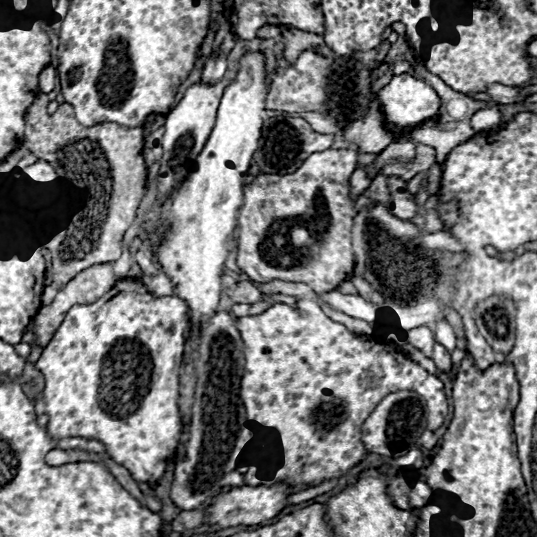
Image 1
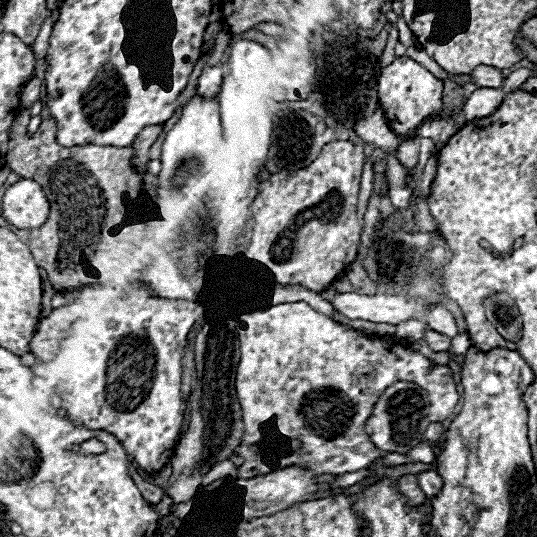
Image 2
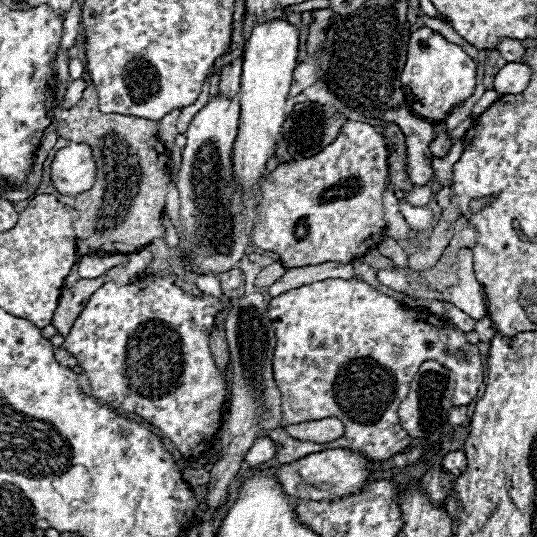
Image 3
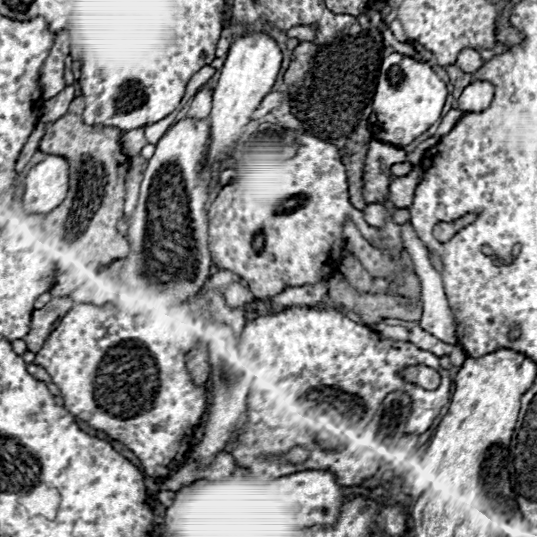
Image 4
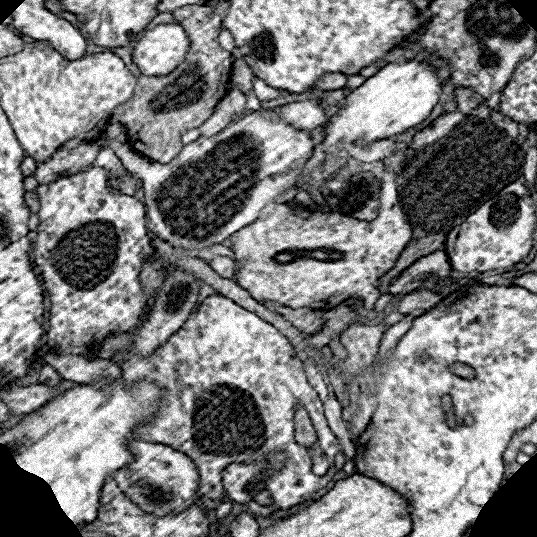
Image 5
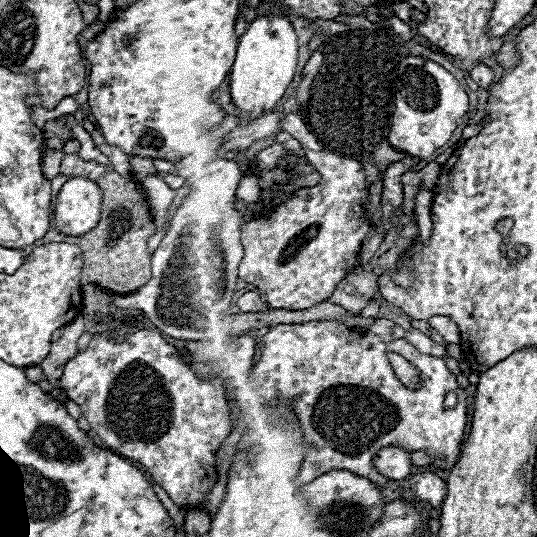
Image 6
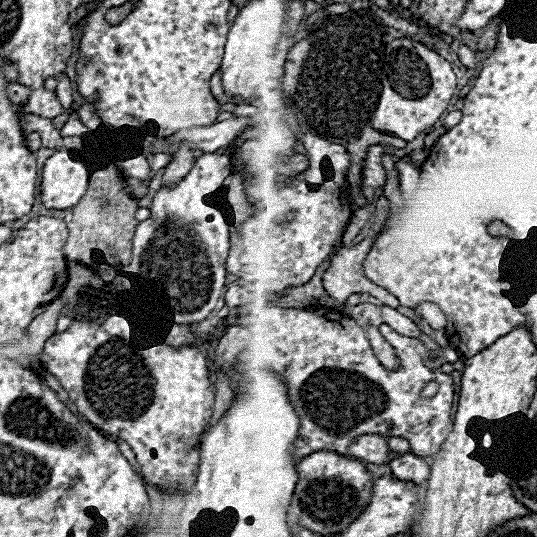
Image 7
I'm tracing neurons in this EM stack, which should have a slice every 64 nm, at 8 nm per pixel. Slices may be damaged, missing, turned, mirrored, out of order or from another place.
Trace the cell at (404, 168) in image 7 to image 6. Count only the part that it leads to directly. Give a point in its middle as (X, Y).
(425, 197)

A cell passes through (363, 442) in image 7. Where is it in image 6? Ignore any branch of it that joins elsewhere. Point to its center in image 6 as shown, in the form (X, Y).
(396, 464)

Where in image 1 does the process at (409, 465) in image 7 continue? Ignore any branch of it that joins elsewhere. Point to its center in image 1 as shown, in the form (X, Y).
(420, 492)

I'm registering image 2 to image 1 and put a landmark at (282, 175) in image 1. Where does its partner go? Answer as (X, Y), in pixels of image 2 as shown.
(301, 168)

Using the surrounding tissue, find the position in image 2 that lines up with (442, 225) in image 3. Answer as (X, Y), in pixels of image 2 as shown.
(412, 244)

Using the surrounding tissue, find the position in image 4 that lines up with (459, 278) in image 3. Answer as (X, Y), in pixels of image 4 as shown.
(431, 303)

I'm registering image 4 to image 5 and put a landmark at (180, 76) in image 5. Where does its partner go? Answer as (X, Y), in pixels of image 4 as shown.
(80, 188)

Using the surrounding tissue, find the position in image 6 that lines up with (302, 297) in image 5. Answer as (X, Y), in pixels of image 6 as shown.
(329, 278)

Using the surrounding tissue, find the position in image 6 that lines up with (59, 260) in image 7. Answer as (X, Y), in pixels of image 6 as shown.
(78, 283)

